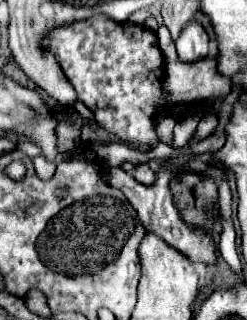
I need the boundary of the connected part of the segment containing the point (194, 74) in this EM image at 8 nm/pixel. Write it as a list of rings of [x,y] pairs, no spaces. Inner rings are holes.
[[[202,60],[198,64],[170,62],[162,92],[170,104],[194,104],[210,96],[222,98],[230,94],[230,80],[218,76],[216,60]]]

